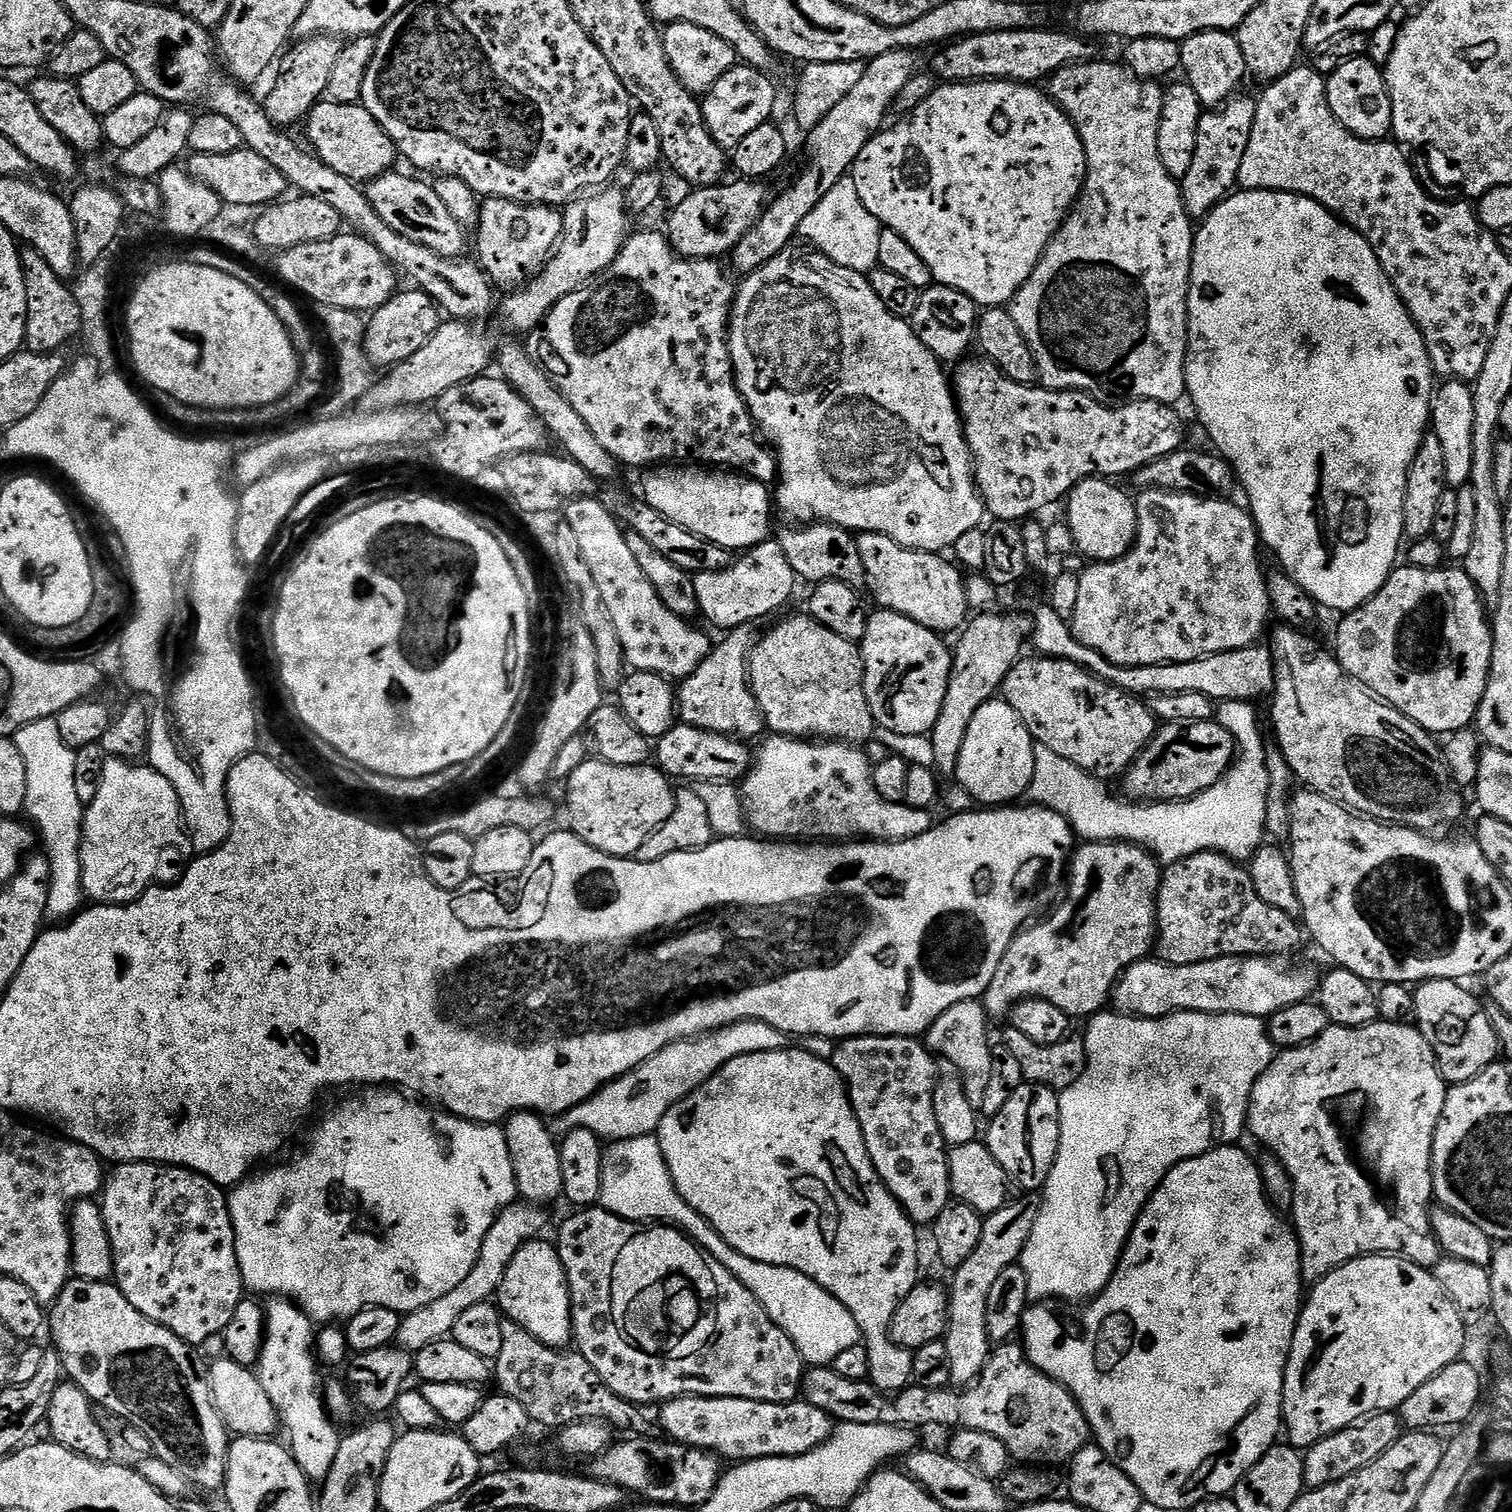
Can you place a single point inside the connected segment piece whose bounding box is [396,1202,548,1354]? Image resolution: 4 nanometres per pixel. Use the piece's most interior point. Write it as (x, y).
(521, 1222)

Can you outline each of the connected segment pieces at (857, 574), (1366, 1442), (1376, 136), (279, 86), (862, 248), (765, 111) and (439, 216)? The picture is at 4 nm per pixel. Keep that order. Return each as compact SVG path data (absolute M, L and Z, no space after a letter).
M808 522L803 526L788 526L778 535L782 546L782 554L786 554L786 562L794 566L794 574L801 580L809 580L815 586L827 580L846 582L853 586L864 584L864 566L858 554L856 536L847 528L839 528L836 524Z
M1375 1412L1373 1416L1366 1416L1356 1424L1322 1438L1303 1453L1305 1485L1309 1489L1321 1488L1330 1482L1350 1478L1350 1474L1362 1470L1362 1466L1370 1466L1374 1458L1386 1454L1401 1434L1402 1425L1396 1412Z
M1367 55L1342 62L1334 74L1326 77L1326 98L1334 118L1338 118L1350 134L1363 140L1386 140L1392 136L1392 103L1388 83L1384 80L1384 68L1369 60Z
M309 36L301 39L294 48L289 47L279 61L280 73L268 92L268 97L263 97L262 103L268 117L277 126L289 126L305 119L312 107L320 103L328 91L330 70L334 70L334 62L338 62L342 44L335 36Z
M850 176L839 180L818 206L802 220L799 235L812 242L817 251L830 258L836 265L855 272L868 273L879 265L878 251L882 226L862 205Z
M737 63L736 67L726 70L718 82L706 93L702 100L704 124L712 137L726 150L731 150L751 134L757 126L769 123L773 119L778 97L767 71L751 68L749 64Z
M389 170L376 180L367 181L368 204L374 206L378 218L382 218L390 230L398 230L402 238L410 238L410 242L418 242L418 246L426 246L426 250L434 250L434 254L451 260L463 257L464 247L470 244L469 237L468 240L464 237L466 228L450 214L433 185L396 171Z

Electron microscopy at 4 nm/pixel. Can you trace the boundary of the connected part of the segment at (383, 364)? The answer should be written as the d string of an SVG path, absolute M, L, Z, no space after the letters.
M397 291L390 302L386 302L367 317L364 329L364 355L377 369L391 369L418 354L418 350L422 350L422 346L426 346L426 342L430 342L430 338L434 338L434 334L440 329L441 309L425 292L411 291Z

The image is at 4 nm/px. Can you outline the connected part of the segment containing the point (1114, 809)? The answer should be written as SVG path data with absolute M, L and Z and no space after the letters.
M1225 700L1217 707L1215 719L1222 725L1232 737L1236 740L1236 758L1231 768L1228 769L1227 774L1224 775L1223 780L1219 780L1214 786L1210 786L1210 790L1206 790L1202 794L1193 796L1190 800L1177 800L1175 802L1133 802L1127 798L1121 798L1119 795L1111 796L1107 792L1105 781L1099 780L1098 777L1092 776L1086 770L1082 770L1082 766L1074 766L1074 762L1068 761L1066 758L1061 758L1059 754L1054 754L1054 750L1050 750L1050 746L1042 746L1036 744L1034 750L1034 778L1030 782L1026 796L1033 805L1041 808L1049 808L1054 810L1058 814L1062 814L1062 818L1066 818L1066 822L1071 826L1073 833L1081 841L1084 842L1099 842L1101 840L1123 840L1130 844L1139 844L1140 847L1145 848L1147 852L1151 852L1157 860L1160 861L1161 865L1167 866L1178 862L1182 858L1190 858L1190 854L1198 854L1199 852L1220 852L1224 856L1229 856L1231 860L1237 862L1248 862L1251 861L1252 857L1255 856L1257 850L1262 847L1266 840L1265 833L1265 822L1266 822L1266 800L1267 800L1267 754L1269 749L1264 746L1264 736L1260 733L1260 720L1256 717L1255 703L1246 700Z

